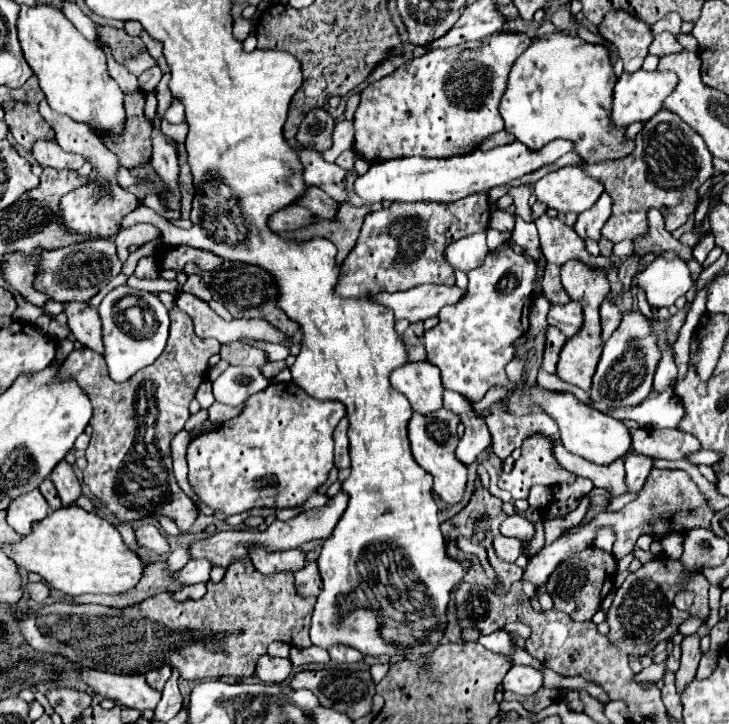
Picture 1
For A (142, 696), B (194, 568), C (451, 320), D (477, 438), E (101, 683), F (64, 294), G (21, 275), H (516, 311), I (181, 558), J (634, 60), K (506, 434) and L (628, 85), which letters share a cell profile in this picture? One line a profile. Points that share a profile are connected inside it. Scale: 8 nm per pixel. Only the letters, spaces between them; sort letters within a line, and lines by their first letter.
A E
B
C H
D
F
G
I
J
K
L

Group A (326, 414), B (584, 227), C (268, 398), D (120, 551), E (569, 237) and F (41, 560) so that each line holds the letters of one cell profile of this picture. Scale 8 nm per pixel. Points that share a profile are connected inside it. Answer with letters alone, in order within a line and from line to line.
A C
B
D F
E

